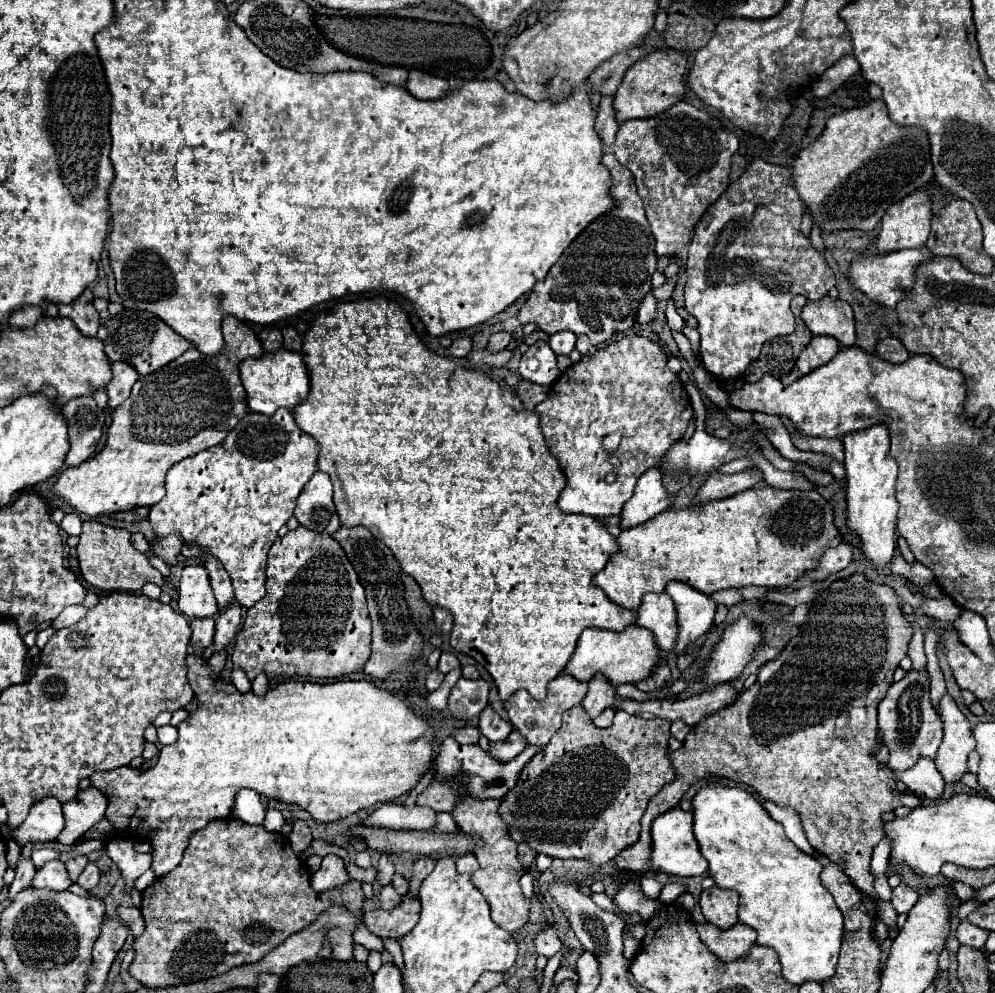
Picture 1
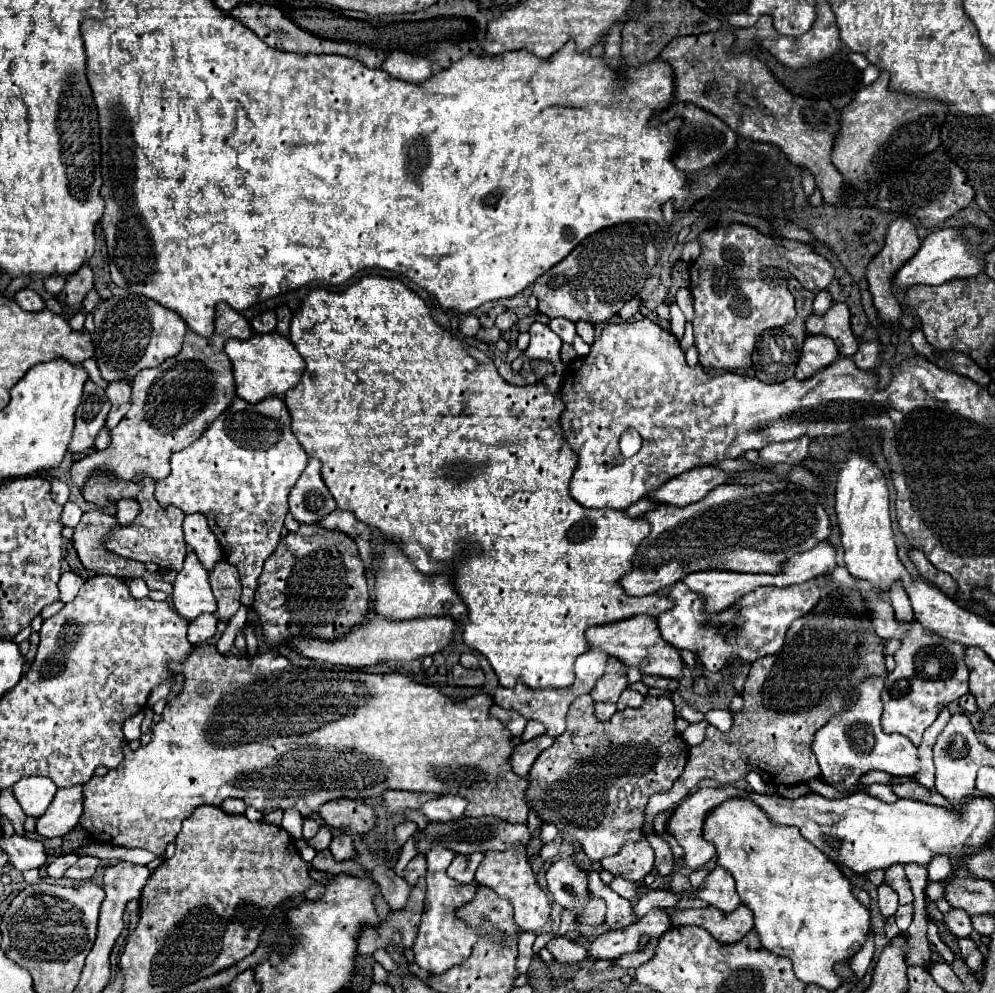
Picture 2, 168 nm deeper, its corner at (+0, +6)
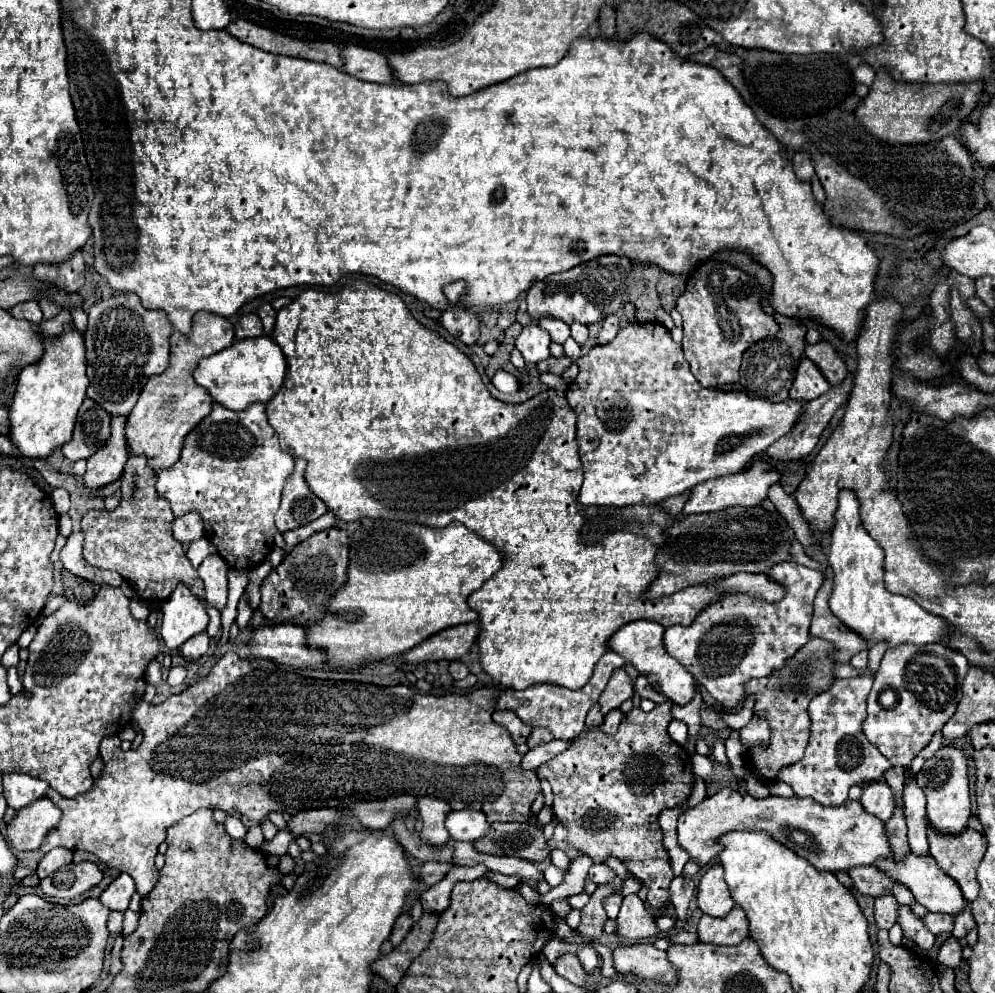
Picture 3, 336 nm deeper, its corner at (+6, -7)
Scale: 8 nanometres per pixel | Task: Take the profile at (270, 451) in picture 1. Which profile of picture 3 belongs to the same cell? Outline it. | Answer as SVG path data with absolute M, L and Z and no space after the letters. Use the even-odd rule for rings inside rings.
M214 402L208 418L204 418L192 432L188 432L188 438L184 438L178 462L168 470L162 470L158 474L156 484L158 494L168 498L176 516L188 510L196 510L202 516L206 538L218 548L218 554L232 568L240 570L248 570L262 564L270 554L274 546L274 534L278 532L274 526L274 514L280 506L284 482L294 470L294 458L280 448L276 432L268 424L264 404L256 402L248 408L250 410L232 412Z

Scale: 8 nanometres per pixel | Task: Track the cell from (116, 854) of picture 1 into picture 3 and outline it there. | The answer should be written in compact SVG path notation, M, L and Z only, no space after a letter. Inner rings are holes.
M120 874L112 886L108 886L102 896L100 896L100 902L104 906L108 906L110 910L120 910L124 912L128 908L128 902L132 898L132 894L136 892L134 888L134 880L128 876L128 874Z

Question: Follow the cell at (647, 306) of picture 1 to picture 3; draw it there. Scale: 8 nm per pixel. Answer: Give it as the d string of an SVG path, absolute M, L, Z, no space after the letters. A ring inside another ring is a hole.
M608 316L608 318L604 318L602 328L600 328L598 336L596 336L598 344L608 344L608 342L618 334L618 330L620 330L620 320L618 320L616 316Z

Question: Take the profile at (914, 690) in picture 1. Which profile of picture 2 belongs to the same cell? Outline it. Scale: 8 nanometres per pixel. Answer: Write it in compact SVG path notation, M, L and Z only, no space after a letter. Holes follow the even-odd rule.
M914 621L902 639L902 647L894 655L896 669L884 679L882 729L886 733L902 733L910 737L914 745L920 745L924 731L936 721L940 707L968 693L968 667L962 657L962 645L936 637Z

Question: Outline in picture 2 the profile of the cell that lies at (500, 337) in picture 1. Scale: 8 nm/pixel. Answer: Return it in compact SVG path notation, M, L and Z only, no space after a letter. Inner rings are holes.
M506 311L506 313L502 313L502 315L498 315L496 317L496 327L504 333L504 331L508 331L508 329L512 329L514 325L516 325L516 315L514 313L510 313L510 311Z

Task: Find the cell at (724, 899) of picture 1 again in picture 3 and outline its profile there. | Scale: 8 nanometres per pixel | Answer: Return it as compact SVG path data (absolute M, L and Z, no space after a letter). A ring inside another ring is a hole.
M714 864L706 870L698 886L698 906L708 916L726 916L734 908L734 900L724 880L724 868Z

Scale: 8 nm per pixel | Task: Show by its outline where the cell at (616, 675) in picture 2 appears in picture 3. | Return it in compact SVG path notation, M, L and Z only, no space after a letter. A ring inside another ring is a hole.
M624 668L614 670L612 678L608 680L608 686L604 688L602 696L600 696L600 708L604 714L608 714L610 710L618 708L624 700L632 698L634 694L634 680L628 676L628 672Z

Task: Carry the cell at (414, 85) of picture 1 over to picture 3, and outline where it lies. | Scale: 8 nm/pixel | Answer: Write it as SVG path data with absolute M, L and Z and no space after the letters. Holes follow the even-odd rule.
M338 44L338 46L344 46L342 70L346 74L356 76L358 80L366 80L366 82L380 82L380 84L394 82L388 60L376 50L362 48L356 44Z

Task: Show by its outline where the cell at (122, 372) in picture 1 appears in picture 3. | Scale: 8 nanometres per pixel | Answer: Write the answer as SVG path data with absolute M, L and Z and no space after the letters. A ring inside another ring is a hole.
M112 416L112 436L92 458L88 458L86 474L82 478L82 484L88 490L104 488L112 482L116 482L122 476L122 468L128 460L126 450L126 438L124 438L124 416Z

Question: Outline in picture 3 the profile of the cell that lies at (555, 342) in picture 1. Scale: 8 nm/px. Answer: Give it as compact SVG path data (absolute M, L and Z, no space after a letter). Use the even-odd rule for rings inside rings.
M544 316L544 318L538 320L538 324L540 324L544 330L548 330L550 338L552 338L554 342L564 344L564 340L570 336L570 326L568 326L566 322L560 322L558 318L548 318L548 316Z

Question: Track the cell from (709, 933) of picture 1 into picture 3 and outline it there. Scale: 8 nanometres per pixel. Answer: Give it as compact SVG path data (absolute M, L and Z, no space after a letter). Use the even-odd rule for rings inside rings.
M734 906L724 918L704 914L698 924L698 936L700 942L712 942L724 946L740 944L748 936L748 920L744 910L740 906Z

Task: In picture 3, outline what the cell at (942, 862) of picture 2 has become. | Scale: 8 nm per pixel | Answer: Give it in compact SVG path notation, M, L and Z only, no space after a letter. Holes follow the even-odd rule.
M916 780L906 782L902 806L904 806L906 824L908 824L908 844L910 844L910 850L916 852L916 854L928 854L926 798L924 798L924 792L916 786Z

